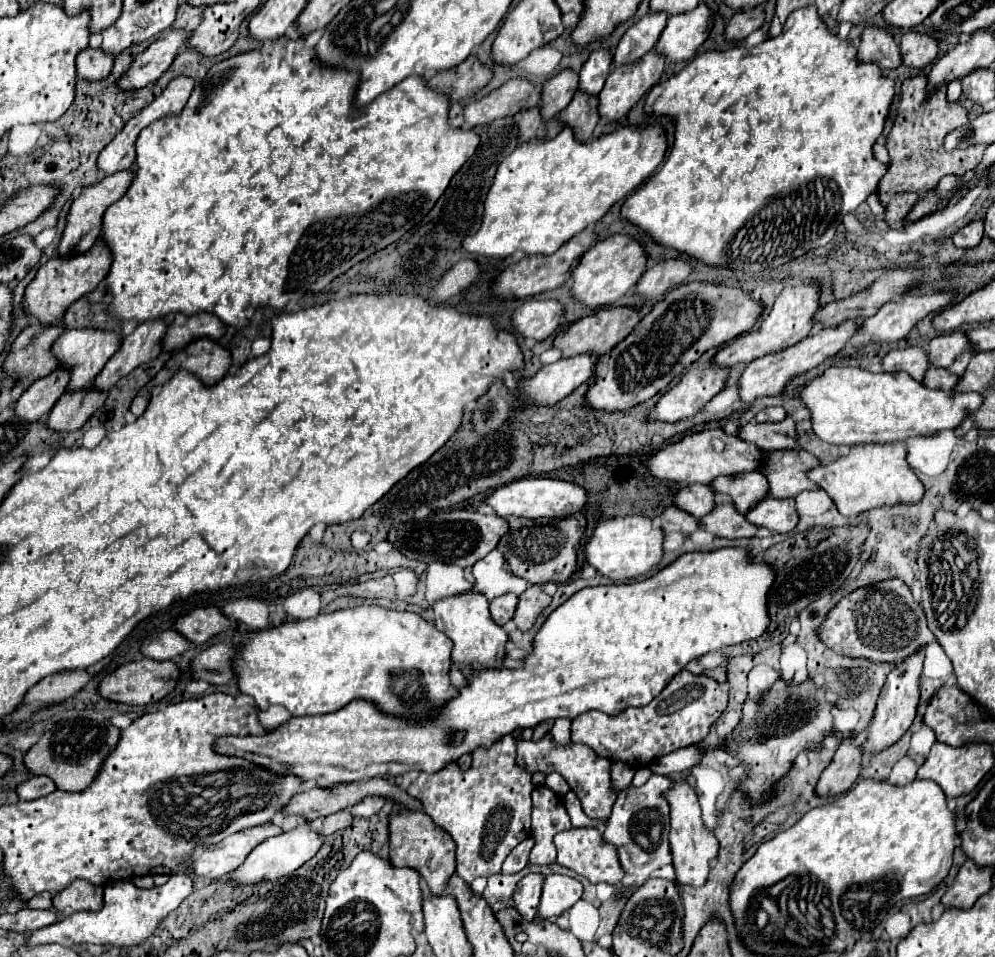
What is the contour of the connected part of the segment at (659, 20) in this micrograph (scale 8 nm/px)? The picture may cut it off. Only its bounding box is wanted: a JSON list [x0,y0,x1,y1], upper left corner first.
[612,14,666,68]

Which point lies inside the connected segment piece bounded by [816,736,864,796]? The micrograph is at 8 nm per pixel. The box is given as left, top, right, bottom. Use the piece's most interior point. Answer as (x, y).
(847, 762)

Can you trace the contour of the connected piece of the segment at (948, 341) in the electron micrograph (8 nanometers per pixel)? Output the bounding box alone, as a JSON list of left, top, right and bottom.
[928,330,974,368]

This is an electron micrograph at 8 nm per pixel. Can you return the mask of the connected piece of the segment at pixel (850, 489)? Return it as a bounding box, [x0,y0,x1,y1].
[808,442,924,518]

